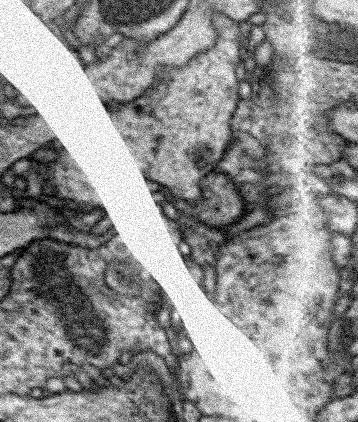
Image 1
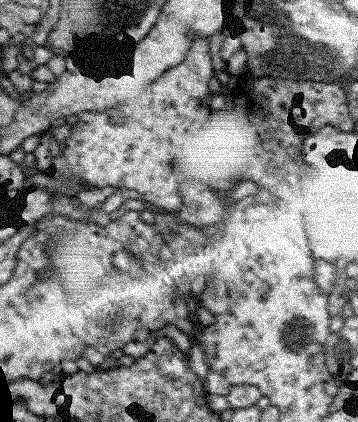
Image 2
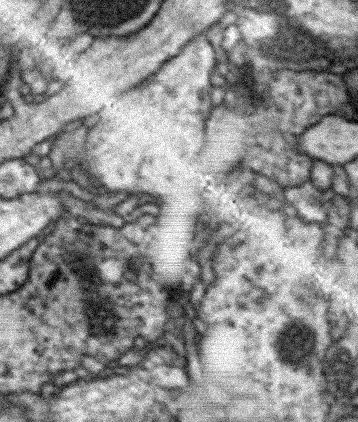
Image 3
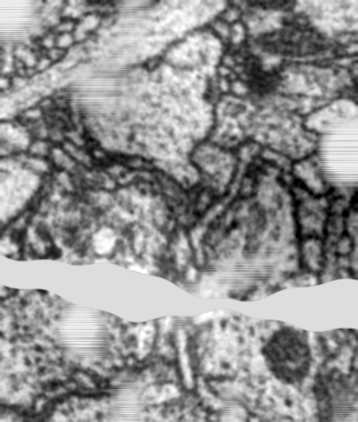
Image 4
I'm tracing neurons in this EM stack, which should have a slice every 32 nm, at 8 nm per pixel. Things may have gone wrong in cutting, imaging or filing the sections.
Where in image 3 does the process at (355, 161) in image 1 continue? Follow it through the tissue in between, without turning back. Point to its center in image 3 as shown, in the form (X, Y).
(321, 173)

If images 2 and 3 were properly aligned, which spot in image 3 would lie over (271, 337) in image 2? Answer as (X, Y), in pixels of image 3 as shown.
(270, 348)

